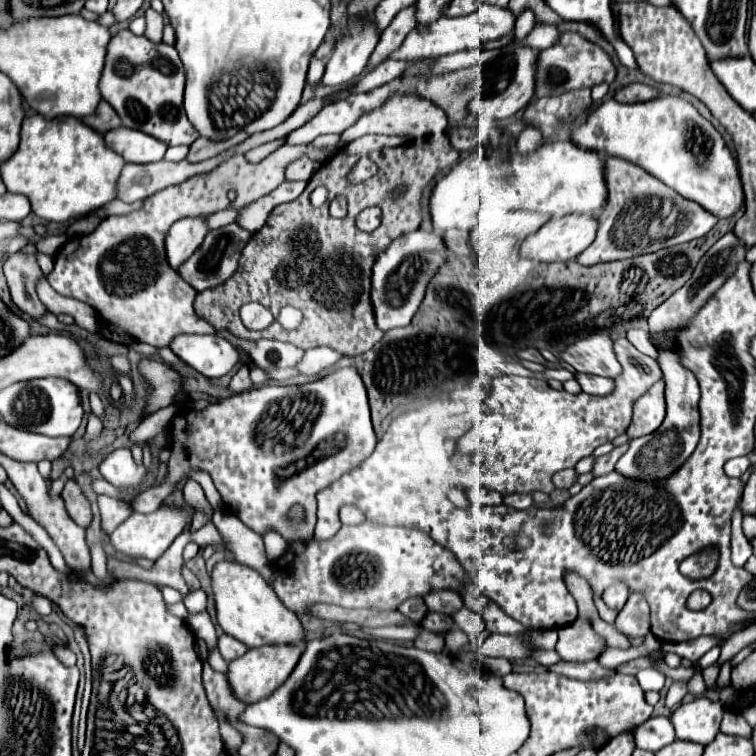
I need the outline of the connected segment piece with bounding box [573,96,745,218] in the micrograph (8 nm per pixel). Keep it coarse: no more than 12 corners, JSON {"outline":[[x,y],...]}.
{"outline":[[611,98],[573,130],[717,218],[745,206],[723,136],[683,98]]}

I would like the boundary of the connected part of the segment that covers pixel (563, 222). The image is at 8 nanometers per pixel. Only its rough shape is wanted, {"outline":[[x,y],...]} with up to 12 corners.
{"outline":[[587,214],[549,220],[521,242],[535,262],[575,260],[595,240]]}

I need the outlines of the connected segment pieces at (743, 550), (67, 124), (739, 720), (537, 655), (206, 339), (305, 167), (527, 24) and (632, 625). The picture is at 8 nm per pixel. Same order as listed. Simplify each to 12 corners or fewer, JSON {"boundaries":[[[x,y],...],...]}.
{"boundaries":[[[738,502],[731,520],[731,561],[743,566],[753,554],[742,530]],[[75,116],[23,120],[7,190],[69,222],[117,198],[125,160]],[[725,712],[721,732],[751,738],[743,714]],[[531,648],[531,660],[549,666],[559,662],[555,650]],[[181,334],[169,348],[207,378],[243,364],[217,334]],[[307,158],[289,166],[289,180],[309,180],[321,164]],[[531,10],[517,14],[515,38],[525,38],[535,24]],[[629,596],[613,626],[629,638],[649,634],[649,606]]]}

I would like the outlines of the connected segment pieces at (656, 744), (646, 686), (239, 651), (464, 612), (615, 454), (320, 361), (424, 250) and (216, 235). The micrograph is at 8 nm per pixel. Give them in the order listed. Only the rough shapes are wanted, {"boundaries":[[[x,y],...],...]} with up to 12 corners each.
{"boundaries":[[[653,716],[635,730],[641,750],[657,752],[675,740],[667,716]],[[653,668],[637,672],[637,680],[645,692],[659,692],[665,676]],[[229,634],[219,638],[225,662],[243,656],[247,646]],[[469,606],[453,614],[467,634],[485,632],[483,618]],[[625,448],[613,452],[595,460],[593,476],[609,474],[615,462],[621,458]],[[311,348],[299,370],[319,374],[335,366],[343,354],[333,348]],[[399,236],[373,266],[377,326],[407,326],[449,258],[443,236]],[[239,224],[211,230],[179,266],[197,292],[225,284],[253,234]]]}

